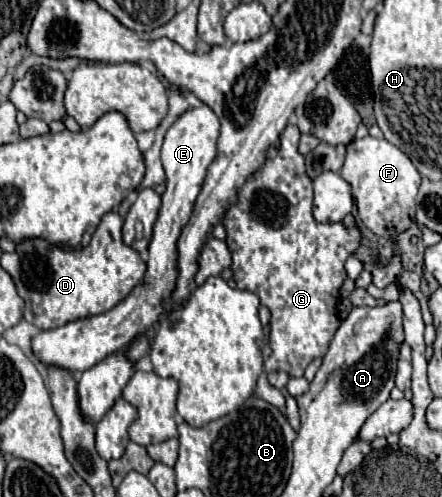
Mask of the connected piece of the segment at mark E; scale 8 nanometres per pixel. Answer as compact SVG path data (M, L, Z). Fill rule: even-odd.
M209 106L187 110L167 130L161 148L161 162L167 172L167 182L165 182L167 190L161 196L163 202L159 208L157 222L153 226L147 272L141 284L125 300L121 300L115 308L111 308L105 314L81 318L65 326L59 326L55 330L45 330L39 336L35 336L31 348L41 364L61 366L71 372L85 372L87 368L101 362L105 356L121 350L123 346L131 344L135 338L147 334L147 330L151 330L157 324L167 300L175 292L175 284L179 276L179 266L177 266L179 232L187 226L187 220L191 218L191 212L195 208L195 200L205 182L207 168L217 156L217 138L219 138L219 120Z

